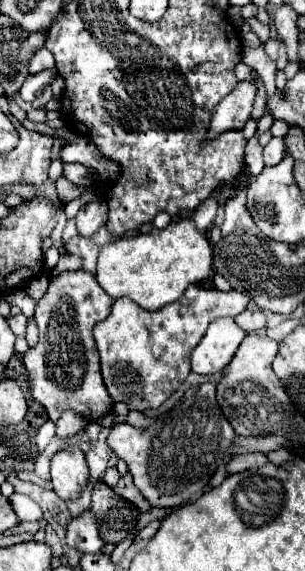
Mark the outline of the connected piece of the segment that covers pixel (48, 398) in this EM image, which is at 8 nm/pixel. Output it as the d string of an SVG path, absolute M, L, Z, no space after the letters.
M64 271L62 275L58 275L56 279L50 281L46 295L36 303L36 321L40 327L40 339L34 347L30 347L24 353L24 367L28 373L28 383L30 383L30 393L34 397L36 403L40 403L46 411L50 421L58 421L60 415L64 411L76 411L82 419L86 421L98 421L100 417L108 415L114 407L114 401L104 385L102 379L102 371L100 371L100 357L94 345L94 337L92 337L92 329L98 321L104 321L110 313L112 307L112 299L100 289L100 285L96 283L96 277L88 271Z

